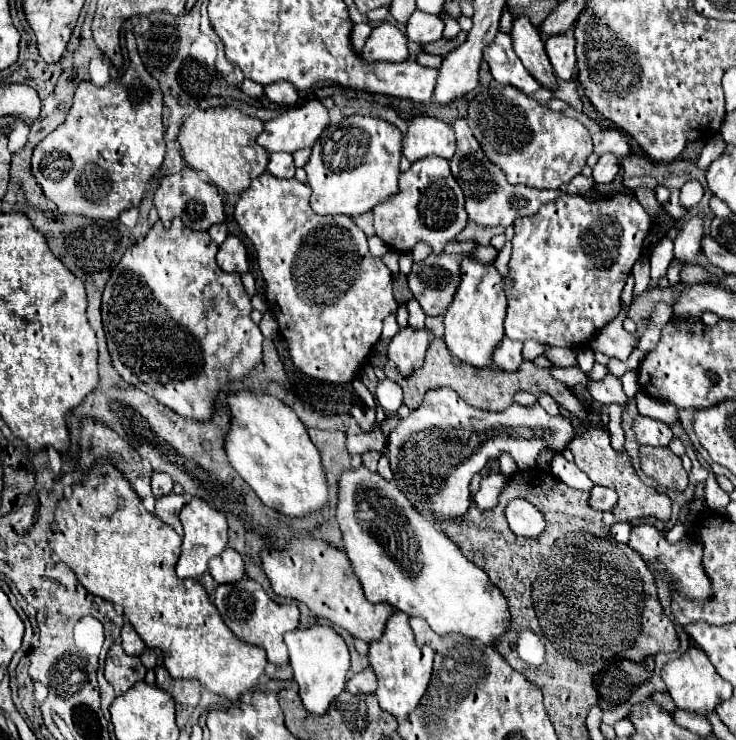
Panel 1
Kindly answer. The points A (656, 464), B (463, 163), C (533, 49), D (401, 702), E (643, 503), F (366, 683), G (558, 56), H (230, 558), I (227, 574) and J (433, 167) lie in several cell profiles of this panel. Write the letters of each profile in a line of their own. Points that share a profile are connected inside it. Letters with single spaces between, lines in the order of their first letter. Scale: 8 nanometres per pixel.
A
B
C
D
E
F
G
H I
J

